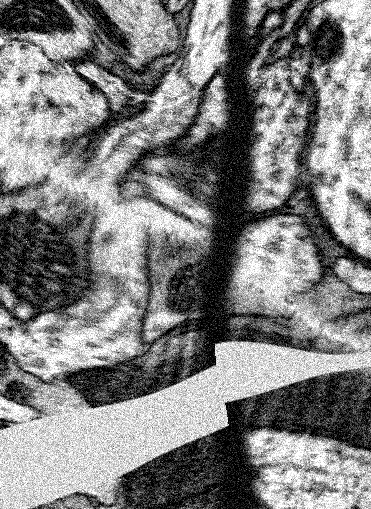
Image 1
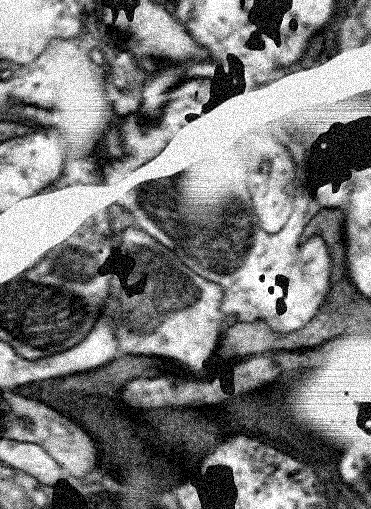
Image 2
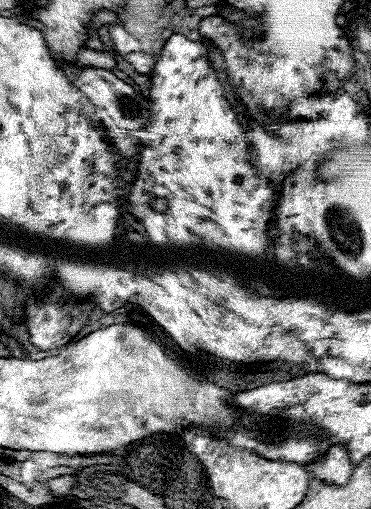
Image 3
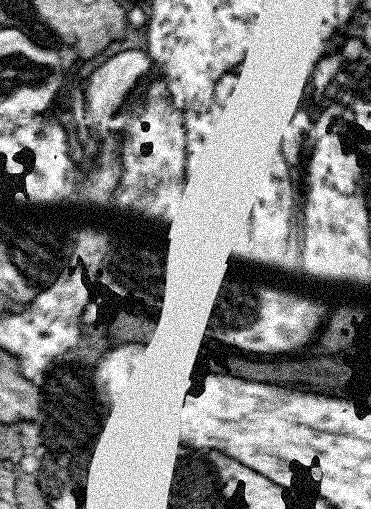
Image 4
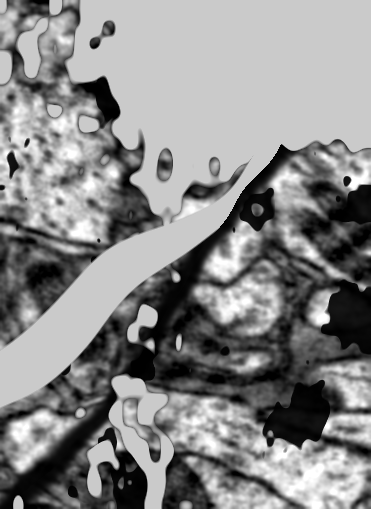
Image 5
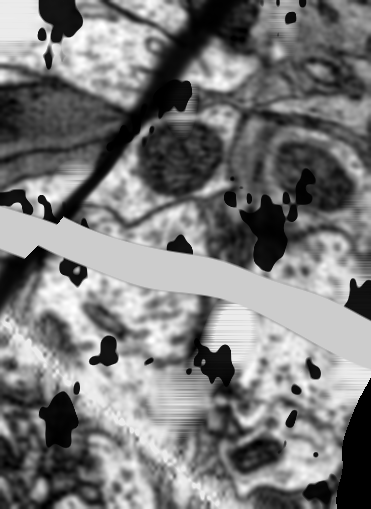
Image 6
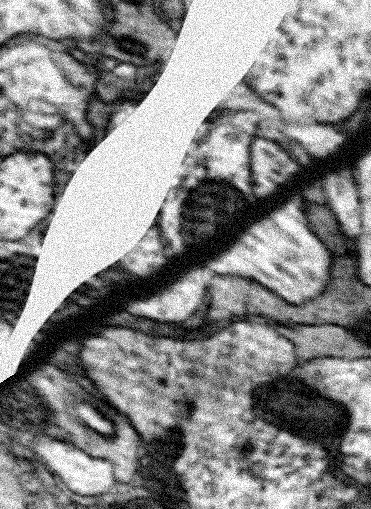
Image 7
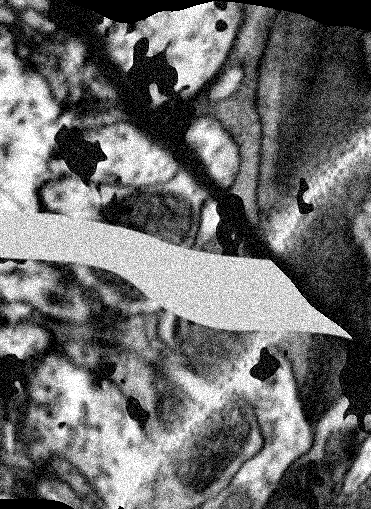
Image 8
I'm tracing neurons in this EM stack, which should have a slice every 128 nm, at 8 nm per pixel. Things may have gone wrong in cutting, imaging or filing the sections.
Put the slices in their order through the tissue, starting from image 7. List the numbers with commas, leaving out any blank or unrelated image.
7, 2, 8, 1, 4, 6, 5, 3

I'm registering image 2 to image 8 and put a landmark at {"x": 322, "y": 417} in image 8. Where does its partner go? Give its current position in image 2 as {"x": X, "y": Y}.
{"x": 44, "y": 405}

